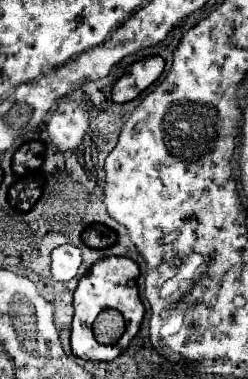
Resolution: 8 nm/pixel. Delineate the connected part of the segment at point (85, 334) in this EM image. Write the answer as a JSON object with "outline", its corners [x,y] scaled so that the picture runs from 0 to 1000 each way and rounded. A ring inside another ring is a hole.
{"outline":[[[427,678],[411,689],[395,689],[315,747],[306,773],[298,773],[298,847],[290,847],[290,931],[323,947],[363,947],[363,953],[452,953],[468,947],[524,905],[524,894],[556,879],[565,852],[581,842],[581,805],[556,784],[556,757],[548,757],[548,736],[565,726],[556,699],[516,683],[516,678]],[[419,815],[476,815],[484,826],[516,826],[516,868],[508,879],[484,889],[476,905],[460,910],[395,910],[371,879],[371,852],[395,836],[403,821]]]}

